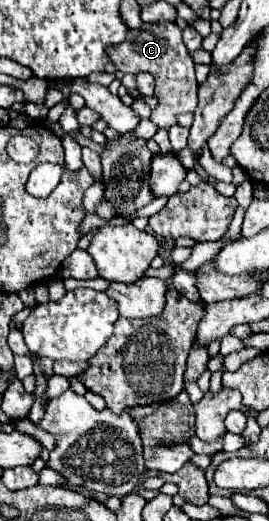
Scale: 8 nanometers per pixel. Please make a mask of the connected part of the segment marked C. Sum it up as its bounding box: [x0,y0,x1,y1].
[108,22,198,130]

